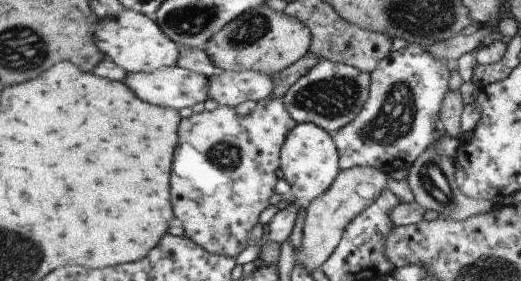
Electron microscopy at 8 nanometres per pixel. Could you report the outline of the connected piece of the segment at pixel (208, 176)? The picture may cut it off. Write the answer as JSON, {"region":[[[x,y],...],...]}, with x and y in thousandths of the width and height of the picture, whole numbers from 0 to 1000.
{"region":[[[516,345],[501,352],[478,413],[459,413],[453,384],[415,377],[407,395],[393,391],[388,402],[355,416],[345,448],[347,520],[340,520],[340,562],[332,562],[332,719],[336,719],[338,790],[349,804],[355,836],[369,847],[382,875],[393,879],[393,890],[405,904],[422,904],[424,911],[440,911],[440,918],[453,918],[470,883],[478,879],[486,815],[495,808],[497,769],[509,740],[520,733],[520,698],[530,687],[530,655],[536,648],[532,612],[539,591],[537,537],[545,527],[547,502],[553,498],[555,477],[570,441],[572,434],[547,377],[545,349],[520,356]]]}

